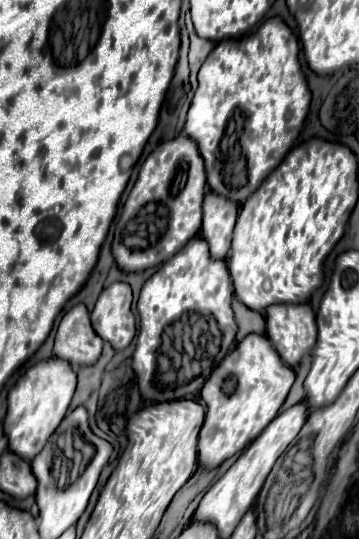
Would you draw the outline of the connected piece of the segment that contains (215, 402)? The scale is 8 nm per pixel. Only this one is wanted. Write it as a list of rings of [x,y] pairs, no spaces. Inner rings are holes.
[[[248,334],[218,364],[218,368],[212,372],[212,376],[206,380],[206,384],[200,390],[200,400],[206,404],[206,420],[204,420],[204,426],[200,430],[200,438],[198,438],[198,462],[200,462],[200,466],[204,466],[206,470],[214,470],[224,460],[228,460],[230,456],[242,452],[248,444],[252,444],[252,440],[256,440],[260,436],[260,432],[278,416],[278,410],[284,404],[292,384],[294,384],[294,370],[280,360],[280,356],[272,348],[270,340],[266,336],[260,336],[260,334]],[[224,384],[236,384],[236,390],[228,396],[222,390]]]

